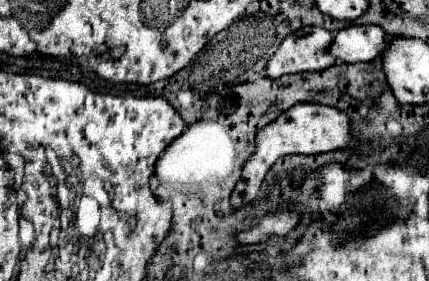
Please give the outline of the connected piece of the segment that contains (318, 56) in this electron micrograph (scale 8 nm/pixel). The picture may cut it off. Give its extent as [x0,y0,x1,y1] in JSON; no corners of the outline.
[265,27,337,79]

